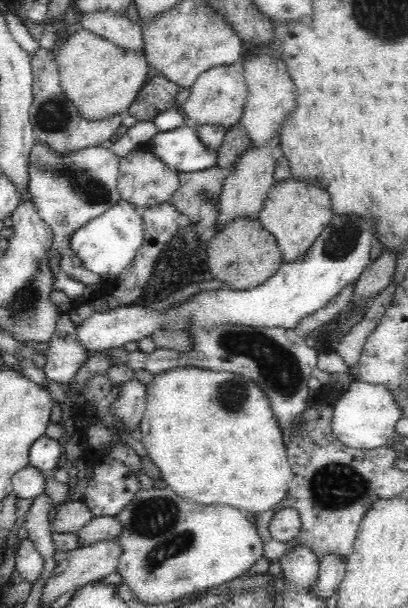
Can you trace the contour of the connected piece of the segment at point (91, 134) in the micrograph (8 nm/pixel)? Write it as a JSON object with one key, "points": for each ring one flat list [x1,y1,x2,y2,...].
{"points":[[39,48,36,51,36,55,31,57,31,70,33,71,34,97,28,117,38,142,46,144,58,155,66,155,74,150,99,146,102,141,112,140,116,133,122,131,120,121,124,115,114,114,109,118,90,120,78,114,77,107,62,92,55,57,48,50]]}

